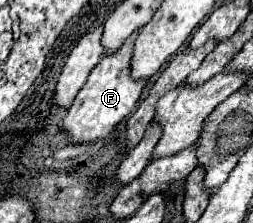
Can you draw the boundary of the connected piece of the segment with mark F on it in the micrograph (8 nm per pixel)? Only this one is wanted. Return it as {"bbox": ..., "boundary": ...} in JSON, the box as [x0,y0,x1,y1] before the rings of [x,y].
{"bbox":[64,33,146,143],"boundary":[[[136,33],[122,45],[122,49],[114,55],[106,55],[88,75],[88,81],[78,91],[72,107],[64,117],[64,131],[72,139],[72,143],[94,143],[98,139],[108,137],[108,133],[134,109],[138,103],[142,89],[146,85],[144,79],[132,81],[130,79],[130,57],[134,47]]]}

